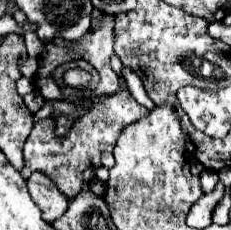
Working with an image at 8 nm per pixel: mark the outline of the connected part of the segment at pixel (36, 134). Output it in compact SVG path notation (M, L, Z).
M119 90L119 92L103 98L95 108L87 110L85 116L75 122L75 126L71 128L67 138L55 136L53 118L45 118L45 120L37 122L31 130L31 136L25 142L25 148L23 148L25 166L21 170L21 176L27 180L33 172L43 172L55 182L59 192L63 192L67 198L75 198L75 194L79 194L79 190L85 186L83 172L89 170L89 166L93 170L99 168L101 152L113 150L123 126L143 118L147 112L149 110L143 108L141 104L137 104L127 90Z

